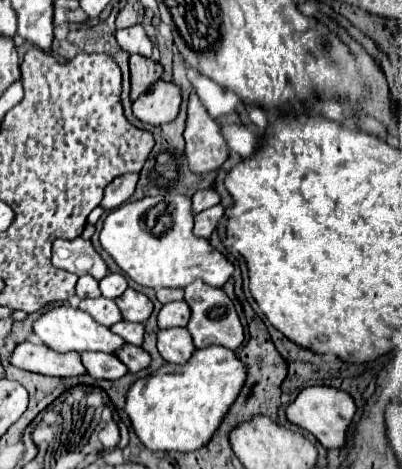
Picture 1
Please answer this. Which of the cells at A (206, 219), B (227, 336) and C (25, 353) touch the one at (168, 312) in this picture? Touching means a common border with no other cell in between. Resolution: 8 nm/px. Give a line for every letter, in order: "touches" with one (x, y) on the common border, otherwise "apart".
A: apart
B: touches (190, 311)
C: apart

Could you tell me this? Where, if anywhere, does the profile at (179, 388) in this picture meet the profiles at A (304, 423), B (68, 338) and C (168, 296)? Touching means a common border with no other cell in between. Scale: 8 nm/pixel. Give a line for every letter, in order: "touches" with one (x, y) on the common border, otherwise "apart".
A: apart
B: apart
C: apart

